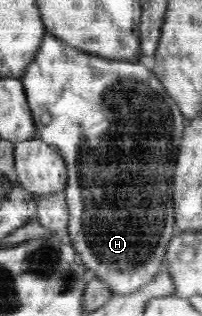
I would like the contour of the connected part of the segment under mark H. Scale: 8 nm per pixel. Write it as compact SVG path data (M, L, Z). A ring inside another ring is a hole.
M52 35L45 36L41 46L37 48L36 56L37 58L33 60L32 64L25 68L25 74L20 79L24 83L27 103L29 103L33 120L36 122L36 138L53 145L59 151L61 157L64 158L65 166L67 166L68 182L65 184L63 192L69 209L67 224L69 238L71 238L71 242L87 270L93 270L95 277L111 289L112 295L126 295L135 292L144 284L151 282L154 275L158 274L159 266L164 261L167 246L174 237L176 220L173 202L173 182L181 139L186 127L183 123L184 115L177 106L175 99L165 90L163 83L155 77L155 73L152 73L149 68L140 64L139 61L111 60L98 57L64 44L60 39Z

